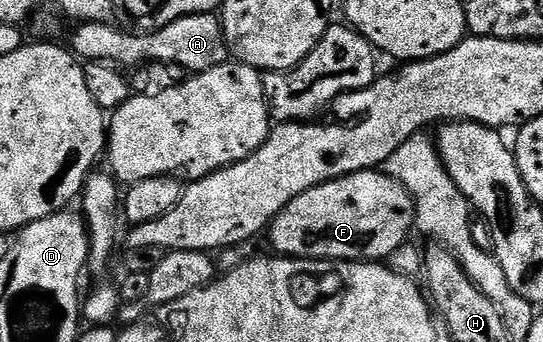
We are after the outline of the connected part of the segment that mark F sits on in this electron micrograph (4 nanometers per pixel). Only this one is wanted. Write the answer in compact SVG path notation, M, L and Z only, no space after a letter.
M356 171L330 183L318 183L295 197L271 224L278 252L294 259L388 260L388 255L404 245L413 223L415 227L415 204L400 178L392 179L381 171Z

